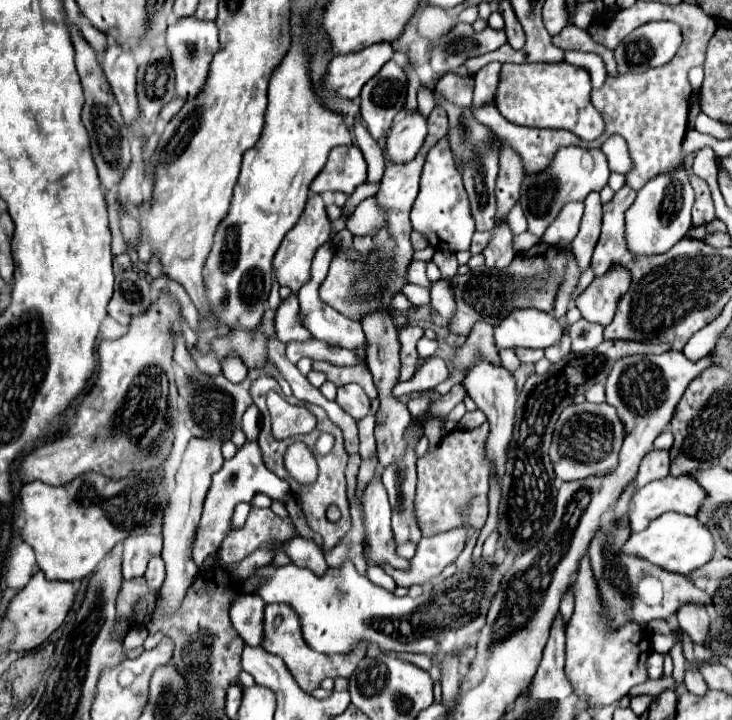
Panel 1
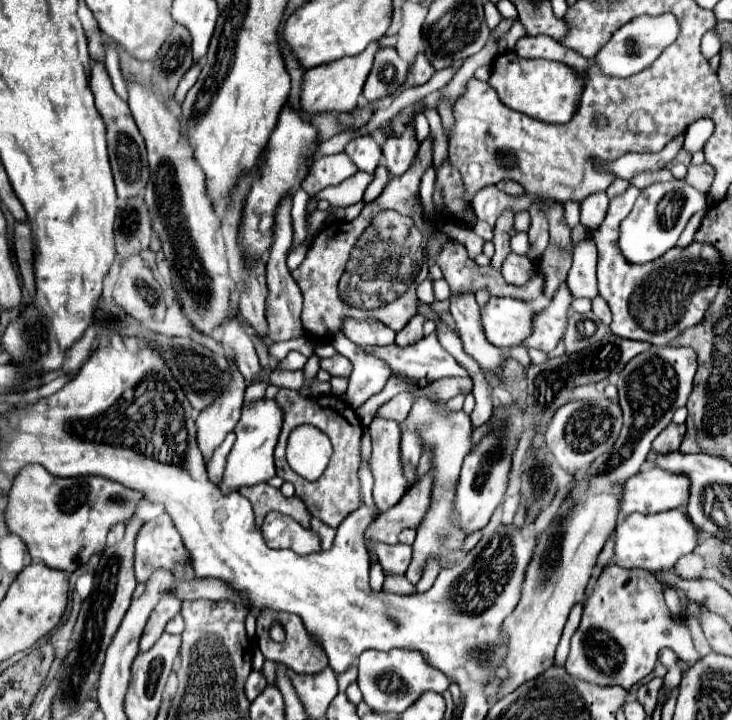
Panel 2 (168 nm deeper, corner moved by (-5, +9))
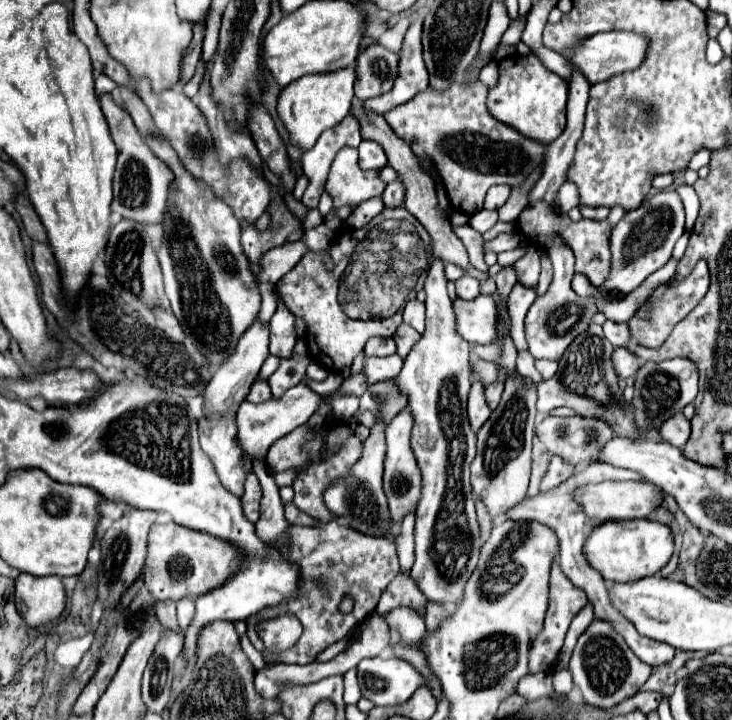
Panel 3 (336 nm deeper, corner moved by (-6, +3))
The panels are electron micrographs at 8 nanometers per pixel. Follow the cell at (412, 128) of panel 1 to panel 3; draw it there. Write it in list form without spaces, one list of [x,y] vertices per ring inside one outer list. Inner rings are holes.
[[[402,179],[394,181],[394,183],[388,183],[386,191],[382,193],[382,201],[386,207],[394,209],[394,207],[400,207],[402,201],[404,201],[404,191],[402,191]]]

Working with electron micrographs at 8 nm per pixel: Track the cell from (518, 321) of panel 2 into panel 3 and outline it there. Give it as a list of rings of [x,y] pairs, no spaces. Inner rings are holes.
[[[478,295],[472,301],[456,299],[454,315],[456,315],[456,333],[462,339],[482,345],[494,341],[498,311],[490,295]]]

